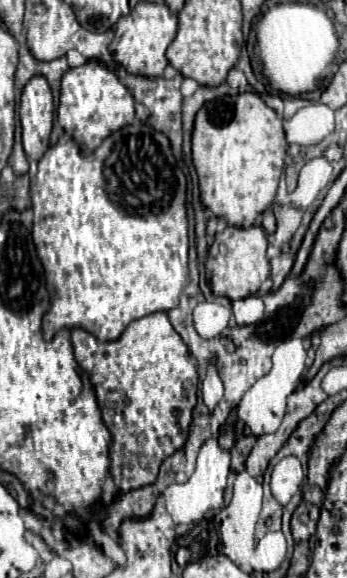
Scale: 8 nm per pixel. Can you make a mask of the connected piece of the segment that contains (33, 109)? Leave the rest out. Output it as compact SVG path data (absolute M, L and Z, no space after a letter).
M33 76L23 88L19 120L23 128L23 148L31 164L37 164L49 146L53 126L53 96L43 76Z

